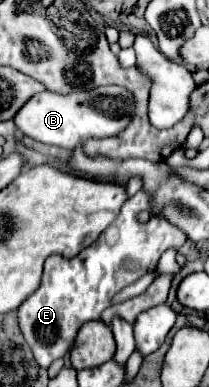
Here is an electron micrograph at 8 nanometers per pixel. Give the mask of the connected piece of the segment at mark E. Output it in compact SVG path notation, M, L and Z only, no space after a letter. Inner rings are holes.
M143 190L137 192L121 206L119 216L91 246L73 258L51 254L45 260L39 288L17 308L23 338L43 368L69 352L83 322L99 320L103 310L111 306L111 300L117 292L139 280L143 274L153 272L167 248L179 250L187 240L181 228L169 224L161 216L151 216L149 222L141 224L137 220L137 214L141 210L147 210L149 204L149 194Z

